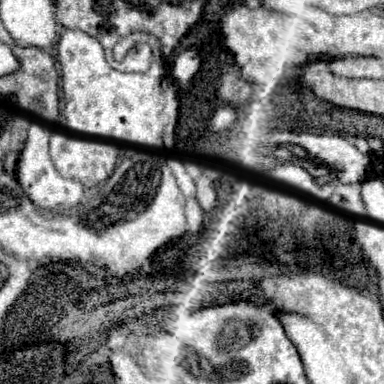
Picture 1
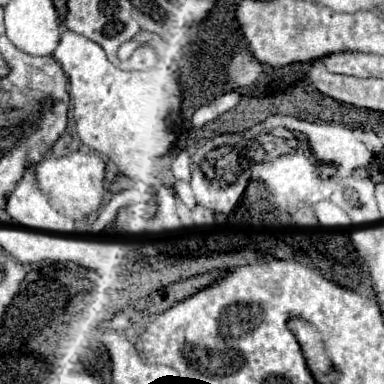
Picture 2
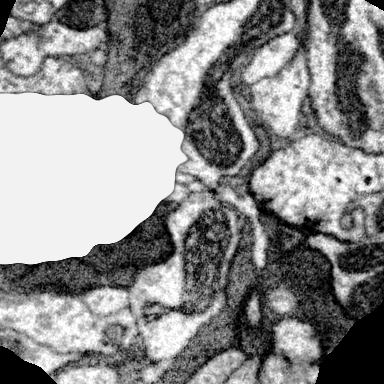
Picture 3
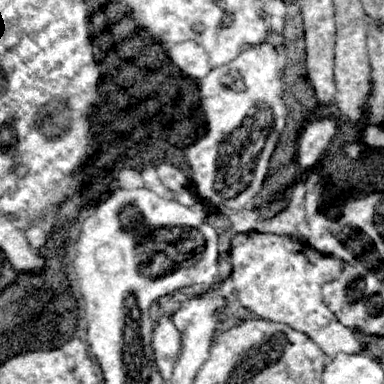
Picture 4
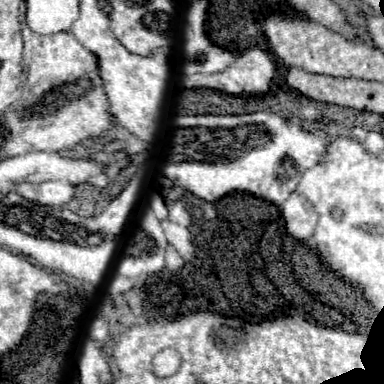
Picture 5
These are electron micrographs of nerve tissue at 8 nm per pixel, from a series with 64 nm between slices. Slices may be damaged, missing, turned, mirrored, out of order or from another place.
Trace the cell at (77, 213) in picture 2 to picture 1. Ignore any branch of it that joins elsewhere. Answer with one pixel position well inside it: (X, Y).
(86, 150)

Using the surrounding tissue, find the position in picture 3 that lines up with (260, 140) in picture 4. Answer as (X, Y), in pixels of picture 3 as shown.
(213, 276)

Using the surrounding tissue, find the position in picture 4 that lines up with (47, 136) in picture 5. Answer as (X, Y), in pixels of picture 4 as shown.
(221, 355)

